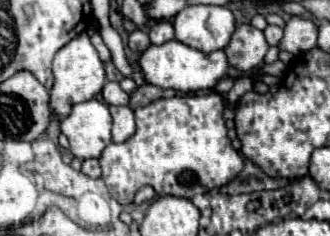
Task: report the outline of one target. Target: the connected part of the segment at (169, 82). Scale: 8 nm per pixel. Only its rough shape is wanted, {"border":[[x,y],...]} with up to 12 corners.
{"border":[[178,40],[138,58],[146,84],[210,90],[226,76],[224,50],[202,54]]}

